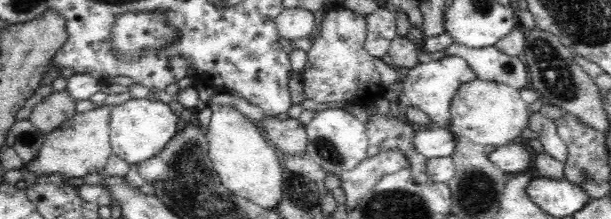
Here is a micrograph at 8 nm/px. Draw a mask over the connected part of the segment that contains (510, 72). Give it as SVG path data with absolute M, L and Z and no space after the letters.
M452 43L443 55L462 57L478 79L506 84L519 90L530 87L528 68L522 57L508 56L495 46L471 49Z

